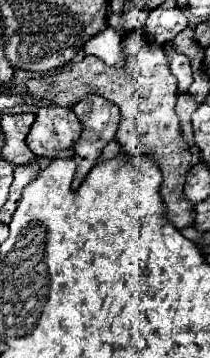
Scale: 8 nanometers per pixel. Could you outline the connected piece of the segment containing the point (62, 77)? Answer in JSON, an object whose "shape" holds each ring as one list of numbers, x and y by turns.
{"shape":[[129,32,123,36,125,64,121,68,105,66,95,56,85,56,79,62,73,62,69,68,59,70,57,74,35,76,27,82,27,94,35,100,37,106,43,102,51,106,73,108,75,102,83,100,87,94,99,94,105,100,113,102,121,110,121,122,115,134,115,140,121,144,121,150,129,156,149,156,157,162,163,184,161,200,165,204,167,220,177,228,193,226,193,204,183,196,183,178,189,172,189,144,181,136,179,116,175,114,177,100,177,78,171,74,169,60,161,44,151,42,143,32]]}

